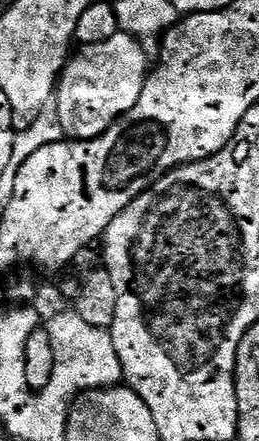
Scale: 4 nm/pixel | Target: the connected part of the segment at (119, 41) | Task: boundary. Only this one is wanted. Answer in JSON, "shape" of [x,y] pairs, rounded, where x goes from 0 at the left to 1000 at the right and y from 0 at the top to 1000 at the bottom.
{"shape":[[[467,73],[409,88],[409,98],[328,102],[293,118],[274,122],[216,186],[208,263],[251,313],[344,320],[390,311],[459,265],[483,265],[517,234],[533,234],[533,215],[548,215],[556,184],[579,163],[579,134],[498,75]]]}

